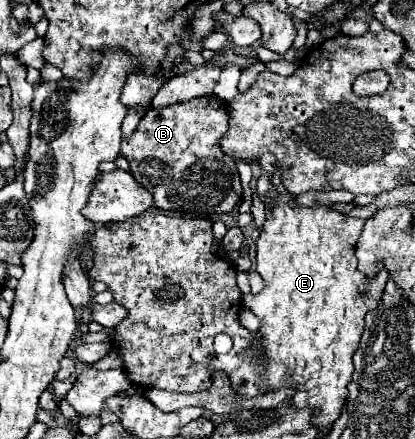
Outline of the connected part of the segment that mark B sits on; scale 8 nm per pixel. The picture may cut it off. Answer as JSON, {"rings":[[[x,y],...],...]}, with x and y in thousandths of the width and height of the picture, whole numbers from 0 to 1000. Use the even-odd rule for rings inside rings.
{"rings":[[[482,219],[458,232],[429,232],[400,246],[361,246],[337,273],[333,292],[294,319],[294,355],[313,369],[313,396],[323,410],[371,446],[381,478],[439,483],[458,497],[501,497],[511,487],[554,483],[583,456],[583,419],[564,364],[549,364],[530,346],[525,319],[549,292],[549,241],[530,223]]]}

